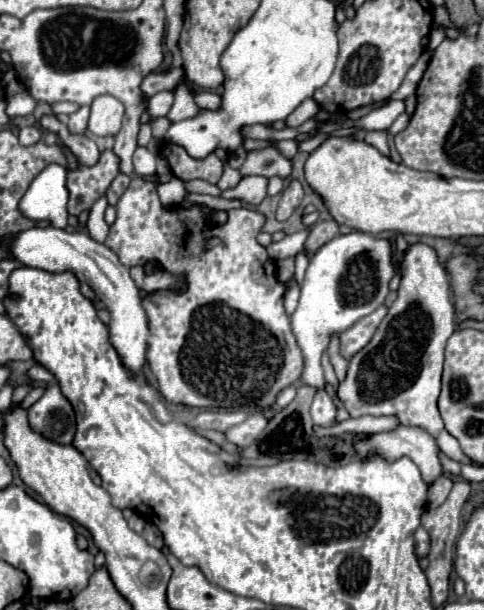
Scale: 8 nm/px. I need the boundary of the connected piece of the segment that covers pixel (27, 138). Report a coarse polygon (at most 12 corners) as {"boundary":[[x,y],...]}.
{"boundary":[[36,126],[22,128],[18,140],[22,146],[40,142],[42,132]]}

